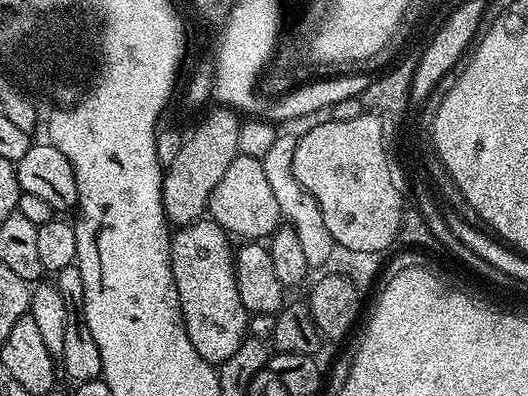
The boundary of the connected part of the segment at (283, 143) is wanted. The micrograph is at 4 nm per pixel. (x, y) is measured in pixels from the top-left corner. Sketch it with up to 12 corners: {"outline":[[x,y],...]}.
{"outline":[[296,138],[261,158],[282,220],[311,267],[336,252],[318,203],[293,175]]}

